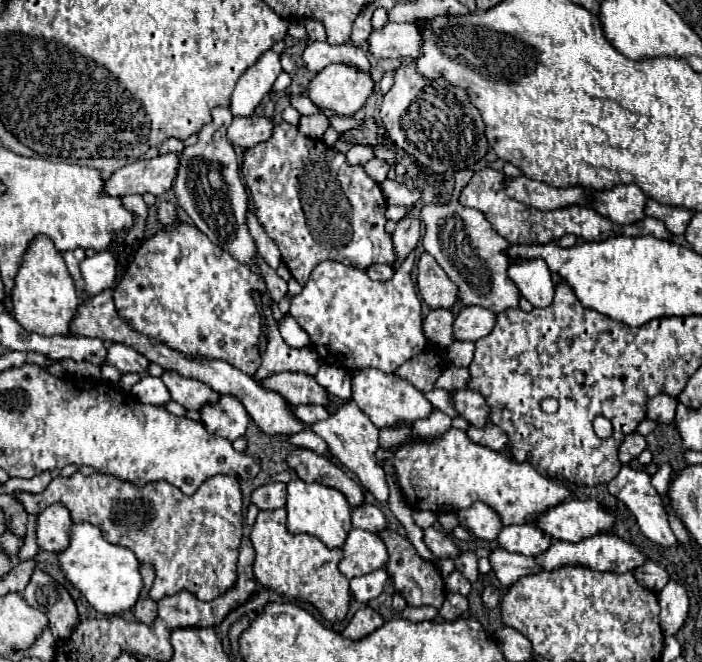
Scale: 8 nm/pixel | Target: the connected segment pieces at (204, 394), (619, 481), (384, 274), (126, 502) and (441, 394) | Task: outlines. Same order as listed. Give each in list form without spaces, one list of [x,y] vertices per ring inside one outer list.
[[[166,370],[162,374],[162,382],[166,384],[174,402],[184,406],[186,410],[200,410],[206,402],[216,402],[218,394],[210,390],[202,382],[194,382],[192,378],[184,378],[178,372]]]
[[[622,466],[622,470],[618,472],[618,476],[608,482],[608,490],[610,490],[610,494],[614,494],[618,500],[622,500],[622,502],[630,508],[630,512],[632,512],[632,514],[636,516],[636,520],[638,520],[638,526],[640,526],[642,534],[644,534],[648,540],[652,540],[652,542],[658,544],[658,546],[676,548],[678,542],[676,542],[674,532],[670,530],[668,514],[664,512],[662,500],[660,500],[660,496],[656,494],[656,490],[652,488],[648,474],[638,472],[638,470],[632,470],[632,468],[628,468],[628,466]]]
[[[372,264],[366,268],[366,274],[372,278],[372,280],[378,280],[378,282],[384,282],[384,280],[390,280],[394,276],[394,270],[388,266],[388,264]]]
[[[74,472],[70,478],[56,476],[48,488],[40,494],[32,492],[18,492],[16,500],[24,506],[28,514],[38,514],[38,510],[44,510],[50,504],[62,502],[74,522],[90,522],[92,526],[102,530],[104,540],[110,544],[126,546],[130,548],[140,564],[152,564],[156,578],[154,586],[150,590],[150,598],[158,602],[164,596],[174,596],[180,590],[188,590],[198,600],[210,600],[218,594],[224,594],[230,590],[230,582],[234,582],[234,570],[236,570],[236,558],[242,538],[242,492],[240,484],[234,476],[214,476],[208,478],[192,496],[182,494],[176,486],[170,486],[168,482],[148,482],[144,486],[136,486],[134,482],[120,480],[106,474],[90,474],[84,476],[80,472]]]
[[[428,390],[428,392],[424,392],[424,396],[436,406],[436,408],[440,408],[442,412],[446,412],[448,416],[458,416],[458,412],[454,410],[454,406],[452,406],[452,402],[450,402],[450,392],[446,392],[446,390]]]

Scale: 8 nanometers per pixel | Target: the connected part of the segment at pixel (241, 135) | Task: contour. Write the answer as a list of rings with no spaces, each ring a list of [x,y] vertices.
[[[250,116],[250,118],[234,118],[232,124],[228,126],[228,142],[232,146],[240,148],[252,148],[258,142],[264,142],[272,134],[272,120],[270,118],[260,118],[260,116]]]

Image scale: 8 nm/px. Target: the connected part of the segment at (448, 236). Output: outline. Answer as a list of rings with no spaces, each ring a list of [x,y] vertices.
[[[458,170],[454,180],[454,196],[448,204],[426,204],[420,212],[420,222],[424,222],[424,238],[422,244],[428,254],[436,258],[436,262],[442,266],[442,270],[448,274],[448,278],[458,286],[458,300],[464,306],[476,304],[482,306],[494,314],[508,310],[508,308],[518,308],[518,288],[510,282],[506,274],[508,266],[508,242],[494,232],[490,222],[484,218],[482,212],[474,208],[464,208],[458,202],[458,194],[462,186],[472,178],[474,170]]]

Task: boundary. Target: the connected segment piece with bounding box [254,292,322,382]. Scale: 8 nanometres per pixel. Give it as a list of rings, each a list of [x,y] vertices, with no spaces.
[[[264,292],[262,294],[262,308],[264,308],[264,320],[268,326],[268,344],[266,344],[266,352],[262,354],[262,364],[258,368],[258,372],[254,374],[256,382],[262,382],[262,378],[268,378],[270,374],[278,374],[278,372],[300,372],[310,376],[315,376],[320,368],[320,358],[318,352],[314,348],[290,348],[286,346],[286,342],[282,342],[282,336],[278,334],[278,326],[276,320],[268,308],[270,304],[270,294]]]

